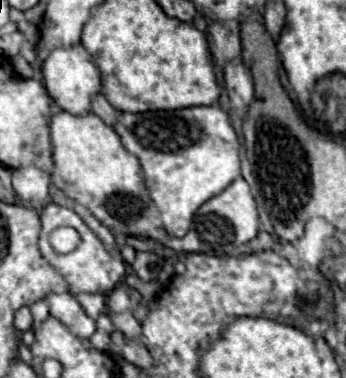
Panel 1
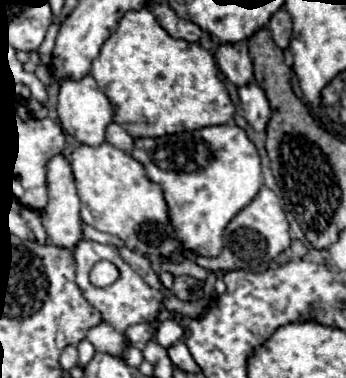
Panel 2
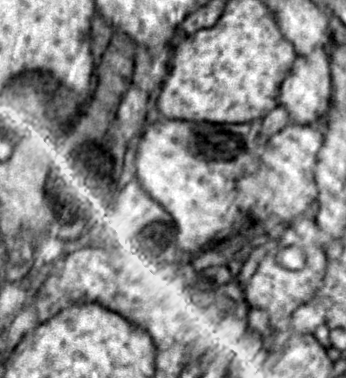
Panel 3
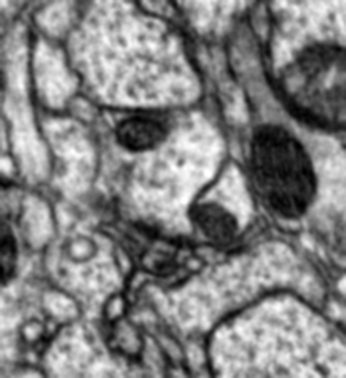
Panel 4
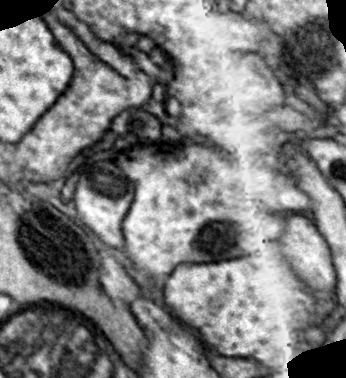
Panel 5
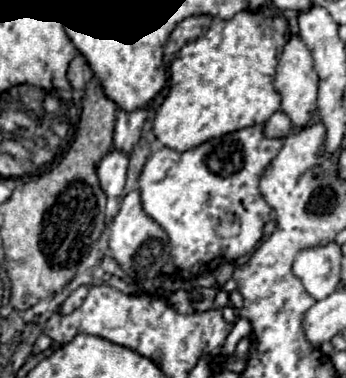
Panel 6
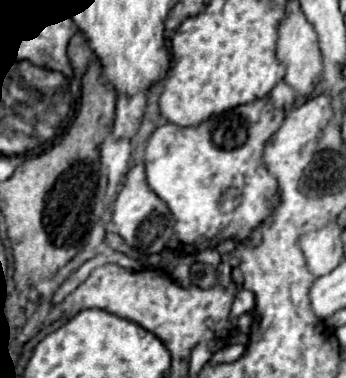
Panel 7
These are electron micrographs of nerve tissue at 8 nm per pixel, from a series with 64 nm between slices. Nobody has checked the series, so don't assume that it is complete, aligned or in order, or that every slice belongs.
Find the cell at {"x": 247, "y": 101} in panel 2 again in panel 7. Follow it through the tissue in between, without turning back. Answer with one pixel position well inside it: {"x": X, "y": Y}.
{"x": 114, "y": 159}

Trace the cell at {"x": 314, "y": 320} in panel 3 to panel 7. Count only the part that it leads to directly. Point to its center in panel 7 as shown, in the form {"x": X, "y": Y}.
{"x": 342, "y": 289}

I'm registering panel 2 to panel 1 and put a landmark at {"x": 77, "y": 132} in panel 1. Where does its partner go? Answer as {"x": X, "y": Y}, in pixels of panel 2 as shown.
{"x": 99, "y": 165}

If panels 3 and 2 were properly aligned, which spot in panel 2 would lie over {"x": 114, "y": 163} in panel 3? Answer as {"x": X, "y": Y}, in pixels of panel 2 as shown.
{"x": 279, "y": 166}

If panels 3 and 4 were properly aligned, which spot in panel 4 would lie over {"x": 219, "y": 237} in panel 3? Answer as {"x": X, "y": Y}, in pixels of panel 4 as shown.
{"x": 149, "y": 224}

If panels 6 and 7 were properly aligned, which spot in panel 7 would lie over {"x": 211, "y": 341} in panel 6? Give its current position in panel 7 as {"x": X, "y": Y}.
{"x": 215, "y": 315}

